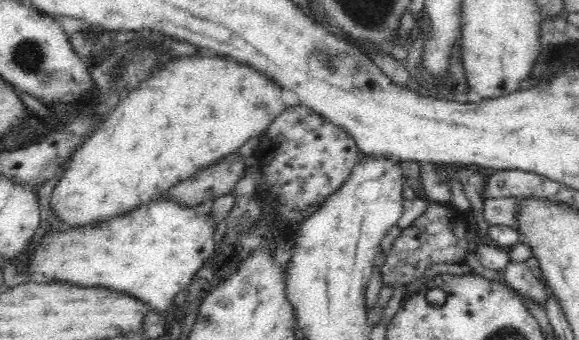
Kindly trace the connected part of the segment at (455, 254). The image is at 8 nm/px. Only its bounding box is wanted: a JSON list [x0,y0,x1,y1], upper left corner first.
[380,201,469,290]

